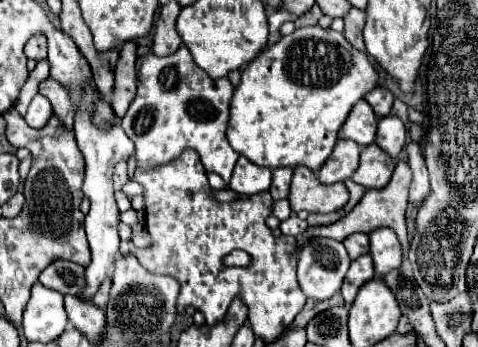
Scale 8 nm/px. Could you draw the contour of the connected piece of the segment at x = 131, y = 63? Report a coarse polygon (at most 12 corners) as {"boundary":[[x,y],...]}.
{"boundary":[[135,43],[119,51],[111,109],[117,119],[137,93]]}

